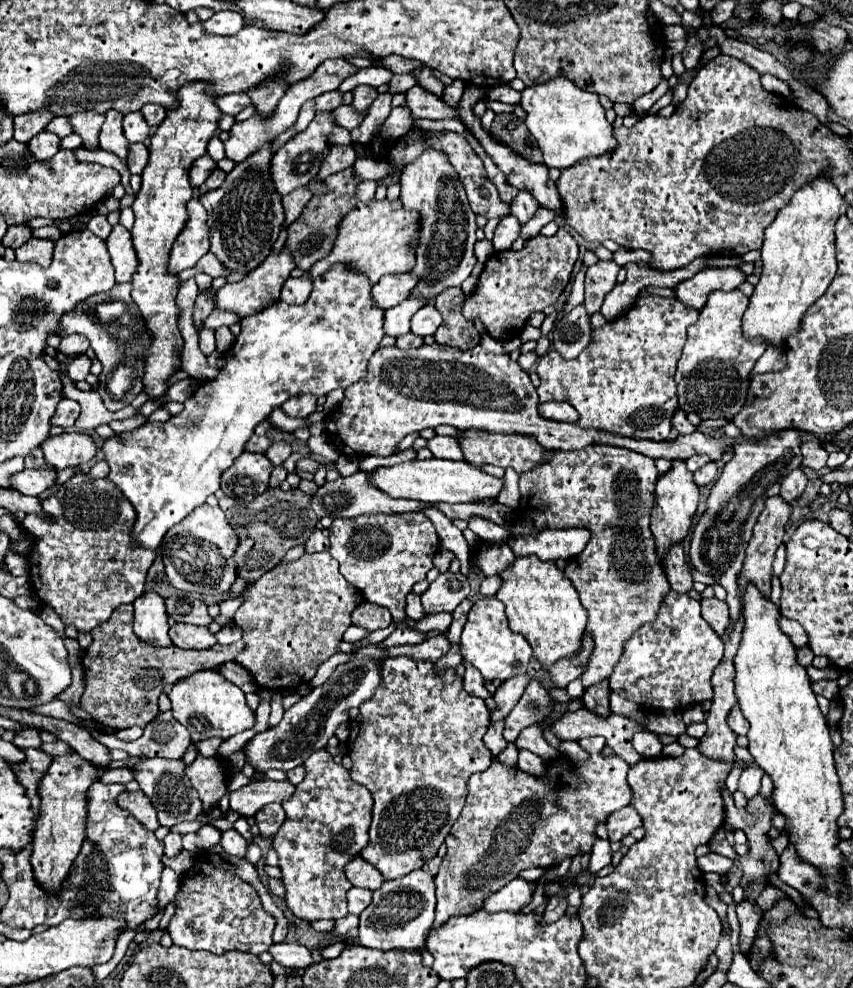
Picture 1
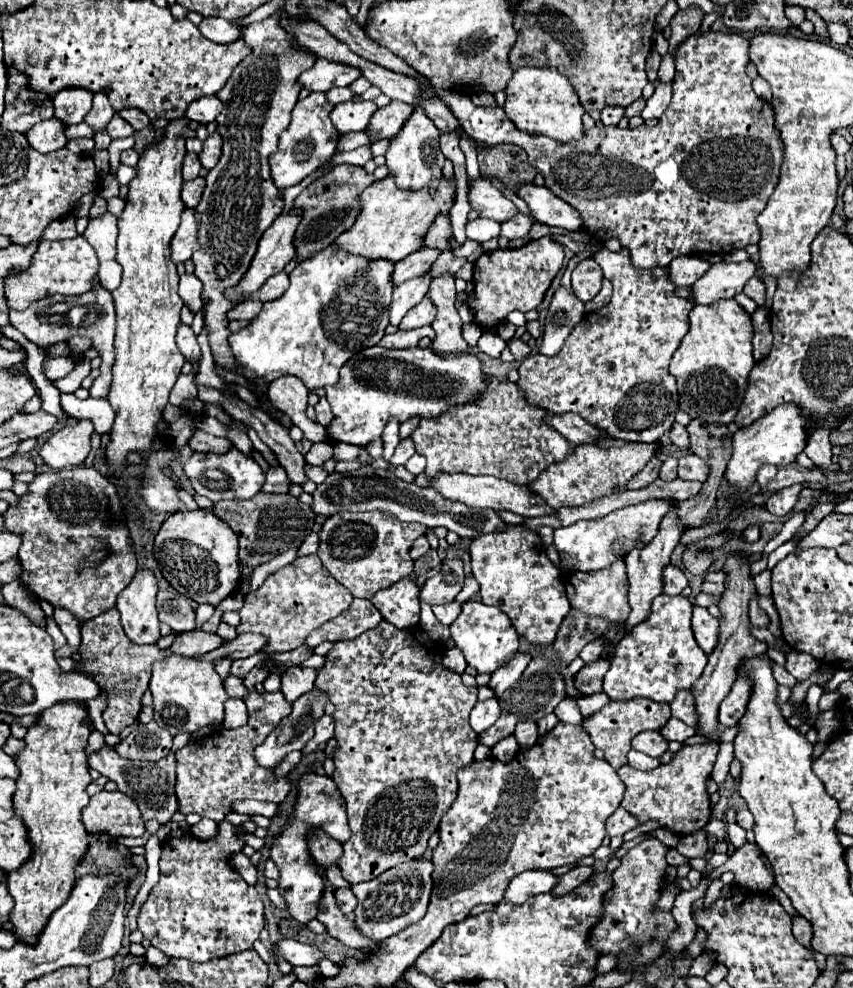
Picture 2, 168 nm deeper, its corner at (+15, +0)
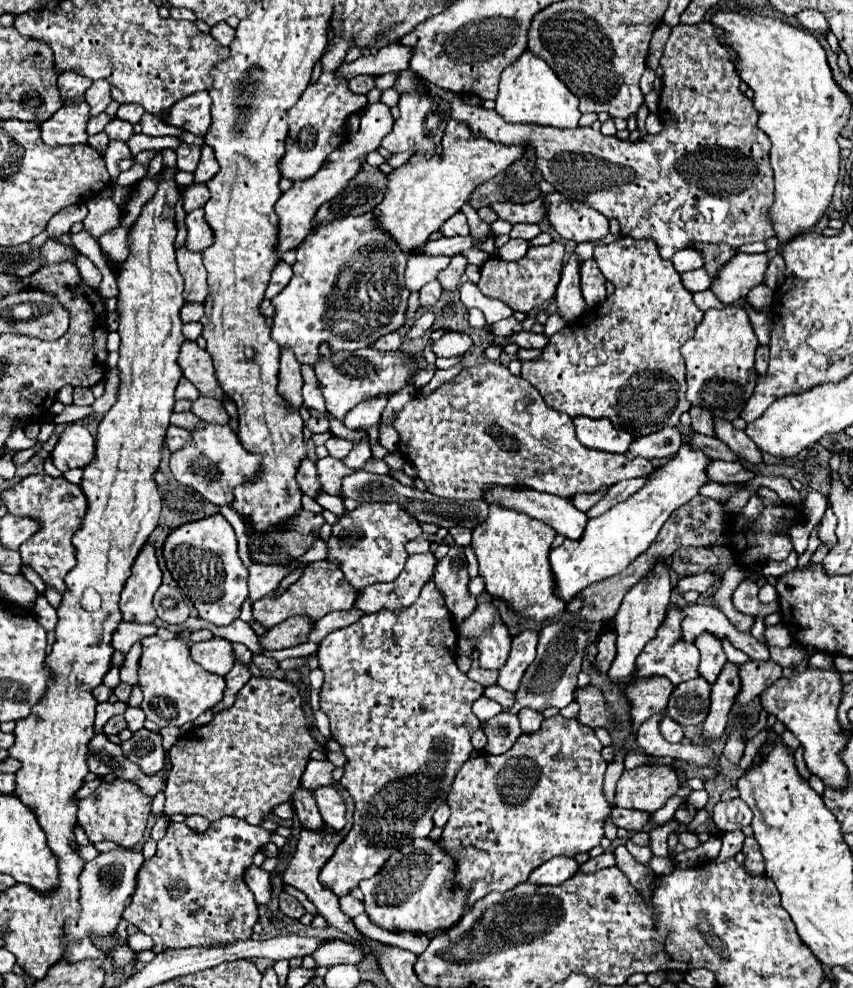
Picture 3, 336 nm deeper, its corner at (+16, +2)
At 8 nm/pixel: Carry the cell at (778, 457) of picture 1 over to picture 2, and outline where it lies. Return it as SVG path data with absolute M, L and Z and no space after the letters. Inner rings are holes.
M781 404L773 408L761 420L755 420L751 426L741 428L733 434L733 454L725 470L727 486L735 492L747 490L755 484L757 470L765 464L787 466L795 456L805 448L805 426L801 422L801 408L795 404Z

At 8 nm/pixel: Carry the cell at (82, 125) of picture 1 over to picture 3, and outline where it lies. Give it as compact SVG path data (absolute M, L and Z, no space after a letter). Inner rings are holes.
M66 72L58 74L58 90L64 100L64 104L78 104L84 100L84 92L90 88L92 80L76 74L76 72Z

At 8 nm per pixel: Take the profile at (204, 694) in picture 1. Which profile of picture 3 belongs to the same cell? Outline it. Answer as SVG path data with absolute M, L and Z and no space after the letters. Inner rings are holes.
M148 636L140 640L142 644L142 656L140 656L140 664L138 664L138 686L142 690L142 704L140 708L144 710L146 718L156 722L160 728L164 726L184 726L186 722L194 722L202 712L206 712L208 708L216 706L222 696L224 696L224 678L206 672L200 664L196 664L190 656L190 644L184 640L162 640L158 636Z

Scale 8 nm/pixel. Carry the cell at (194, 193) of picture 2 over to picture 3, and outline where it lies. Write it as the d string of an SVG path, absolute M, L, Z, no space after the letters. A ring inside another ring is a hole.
M190 184L190 186L184 188L182 198L184 198L184 210L186 210L186 212L192 212L192 210L196 210L196 208L202 208L202 206L208 202L210 192L208 192L208 188L202 186L202 184Z

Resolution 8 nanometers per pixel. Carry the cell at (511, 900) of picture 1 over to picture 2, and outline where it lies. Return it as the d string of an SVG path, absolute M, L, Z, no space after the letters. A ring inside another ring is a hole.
M529 870L529 872L521 872L521 876L515 876L509 882L509 888L505 888L505 896L503 902L509 904L523 904L525 900L529 900L535 894L543 894L549 892L555 886L555 876L547 870Z

